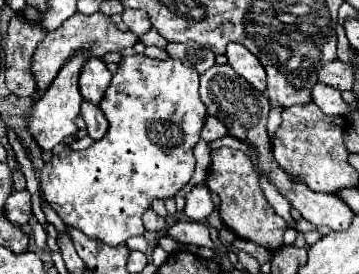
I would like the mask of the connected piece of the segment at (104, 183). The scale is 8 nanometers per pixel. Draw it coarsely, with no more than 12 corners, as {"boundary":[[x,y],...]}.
{"boundary":[[123,57],[109,131],[39,173],[63,223],[143,235],[189,183],[205,105],[179,59]]}

